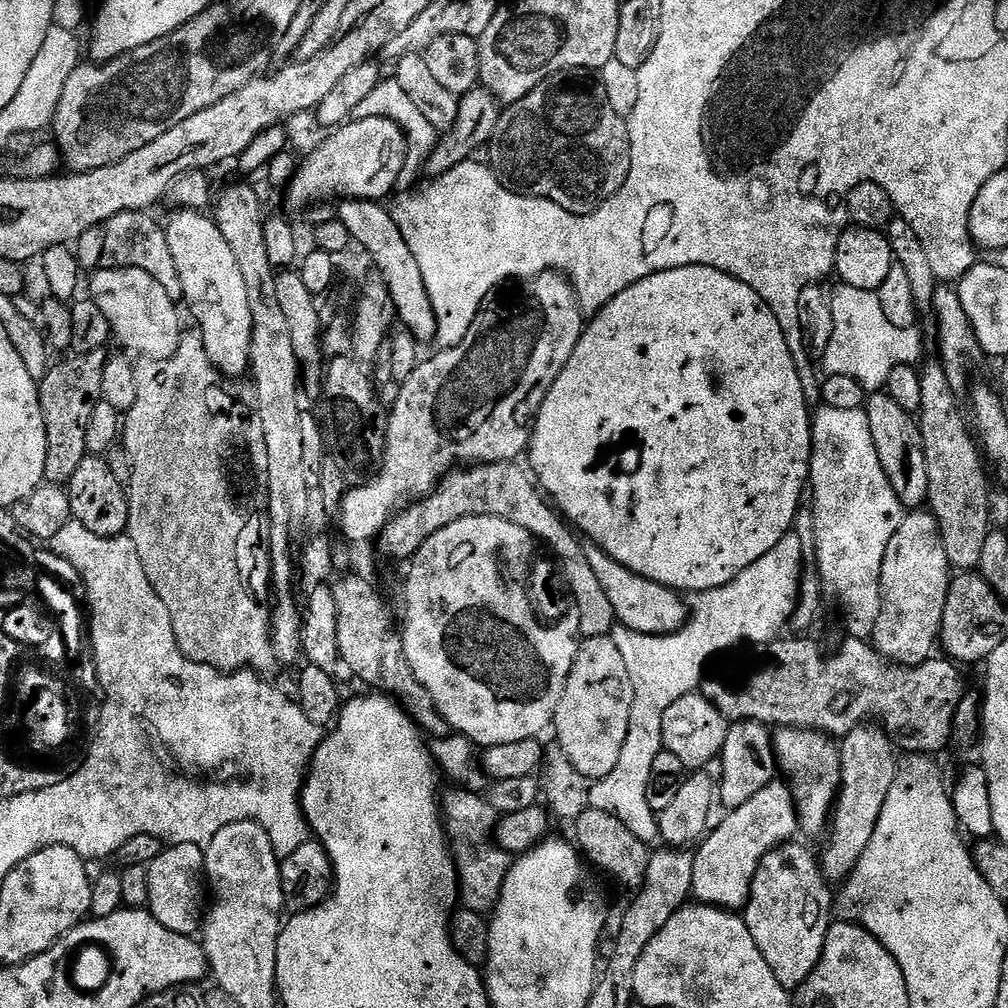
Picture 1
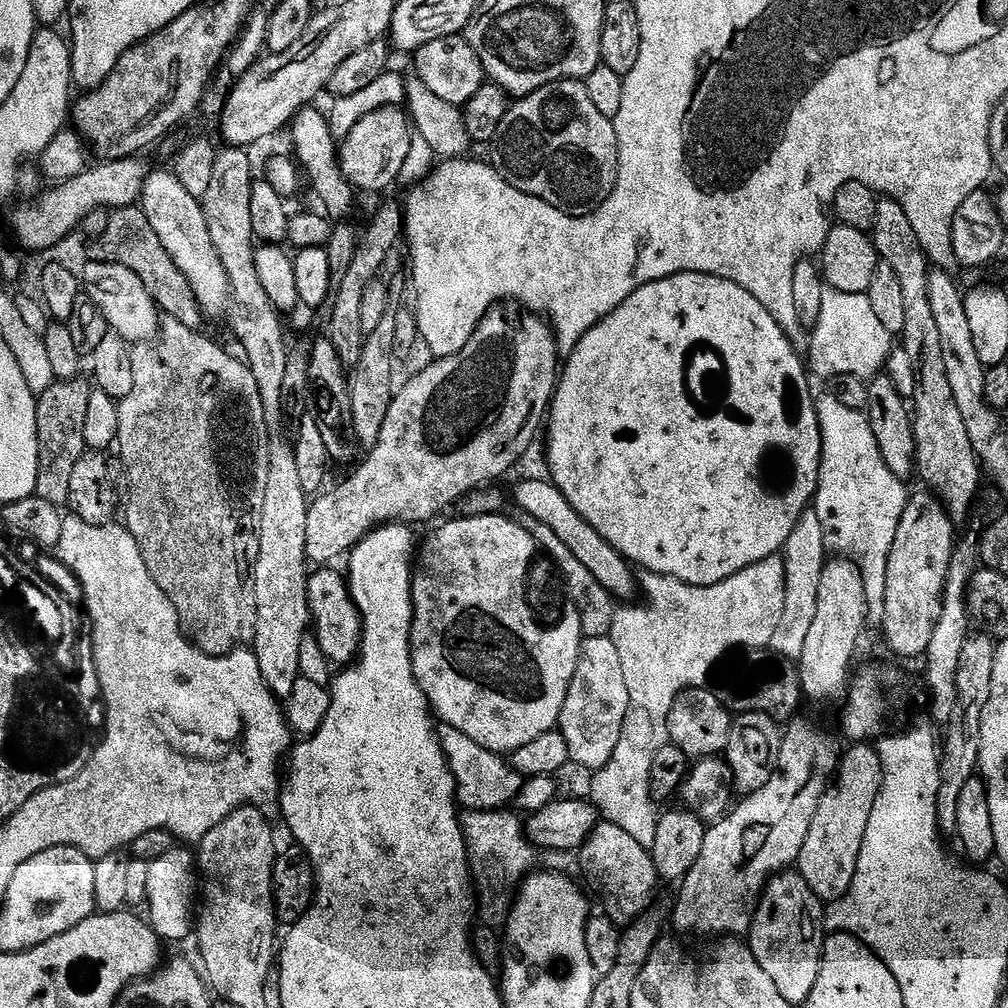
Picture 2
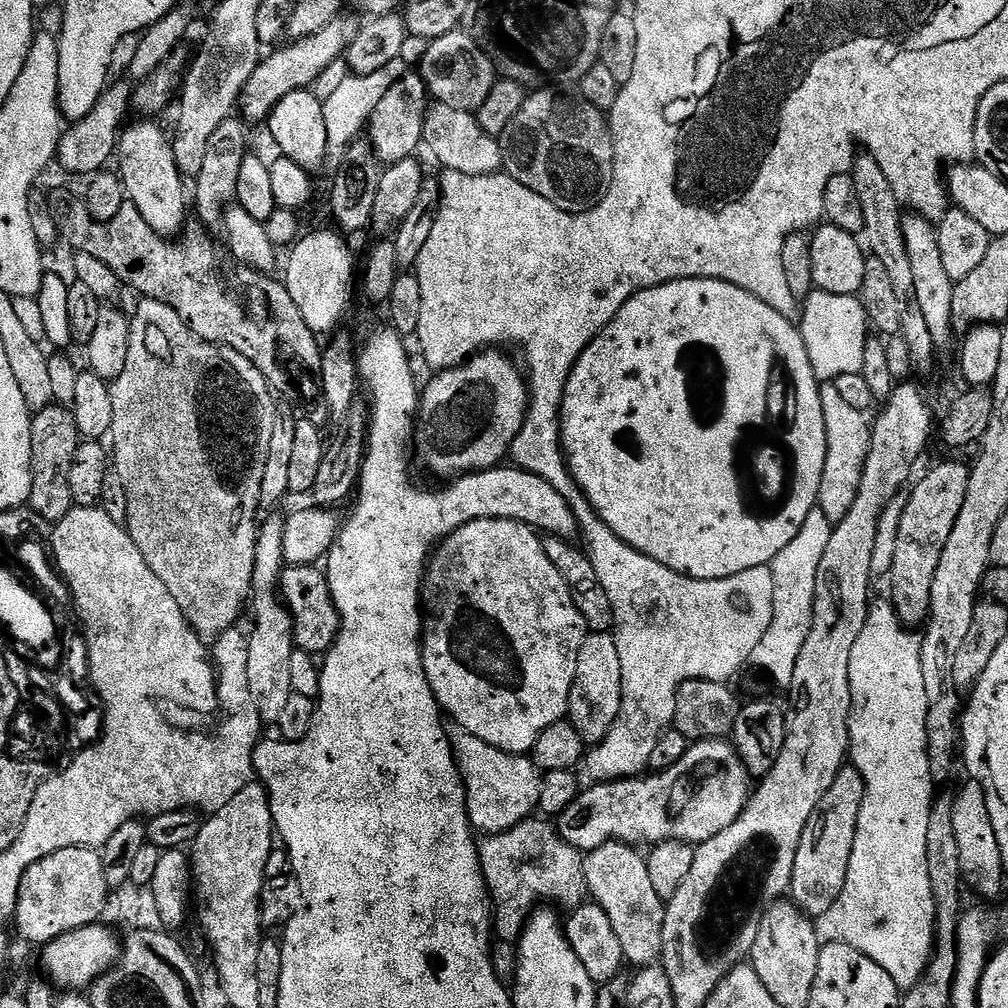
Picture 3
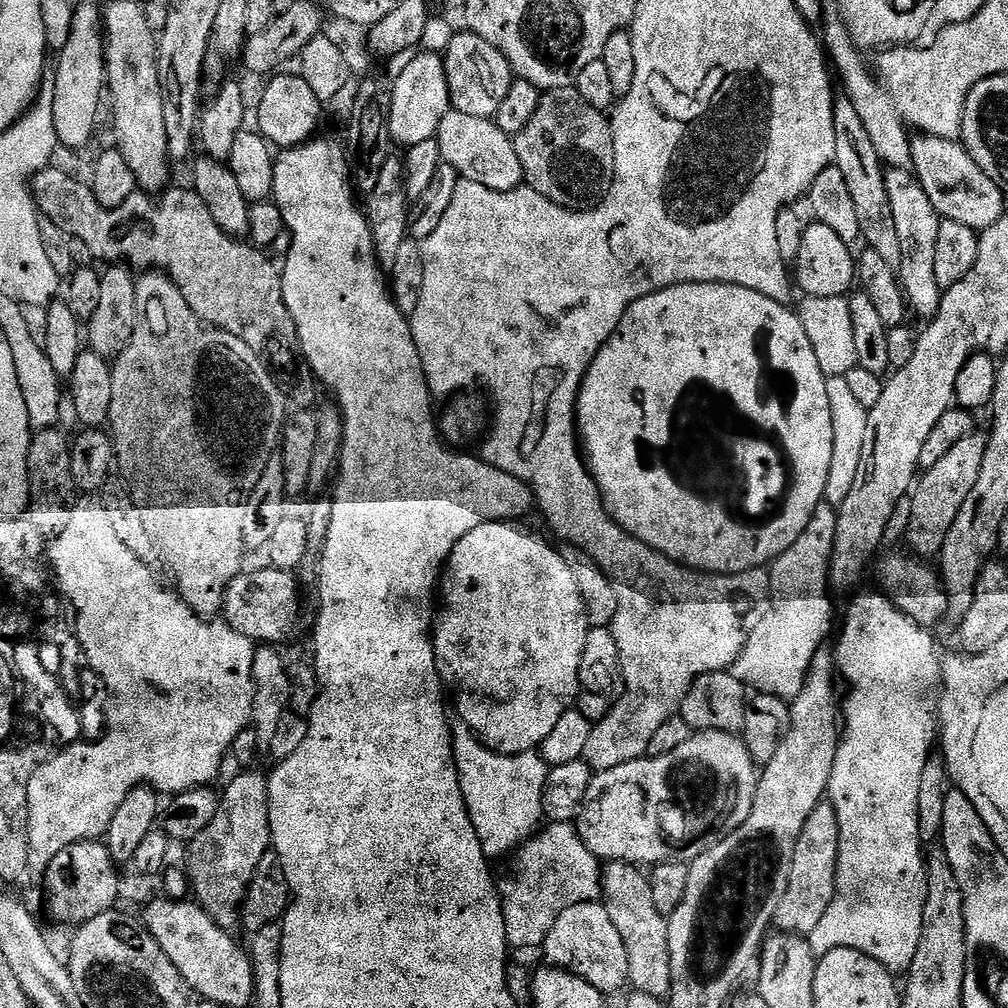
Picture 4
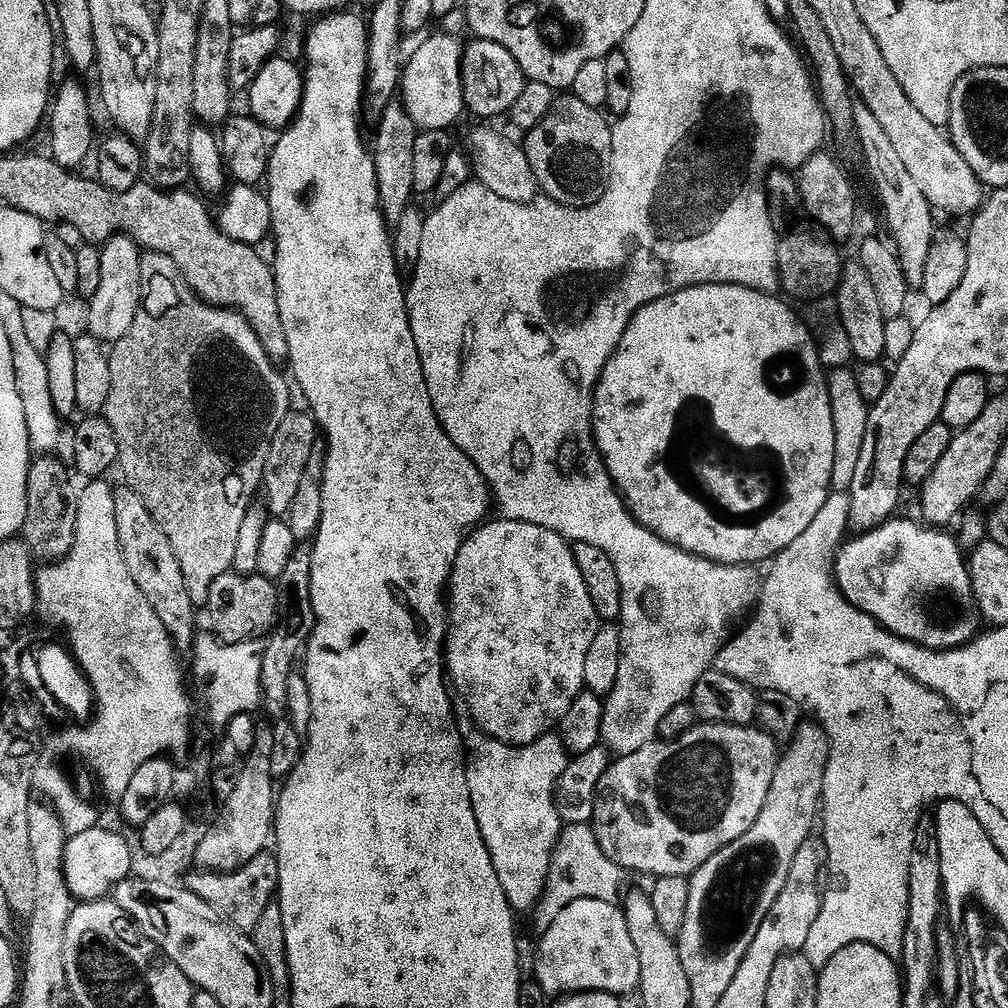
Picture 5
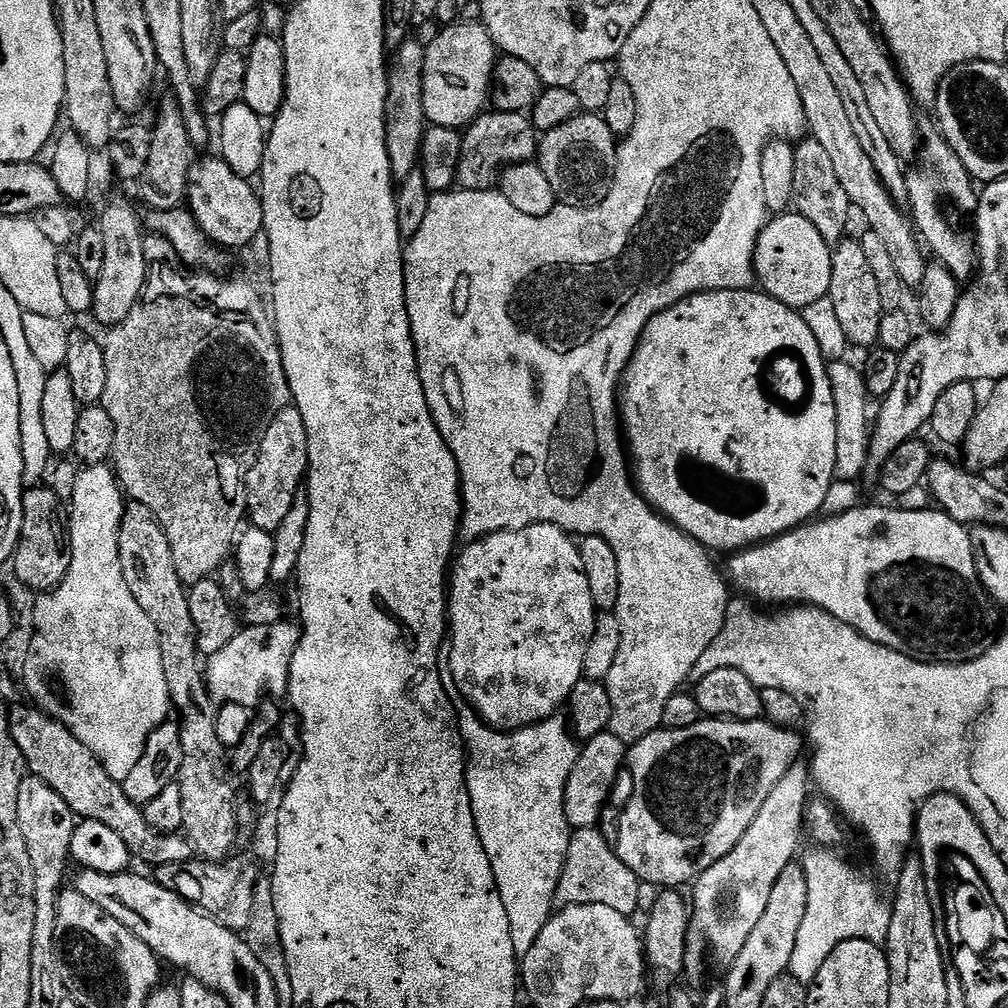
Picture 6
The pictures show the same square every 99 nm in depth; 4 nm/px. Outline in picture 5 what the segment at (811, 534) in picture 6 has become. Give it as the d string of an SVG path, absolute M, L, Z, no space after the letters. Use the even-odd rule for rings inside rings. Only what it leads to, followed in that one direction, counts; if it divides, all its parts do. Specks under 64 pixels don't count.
M889 518L869 532L857 535L857 540L849 539L835 553L836 587L844 595L844 599L850 601L860 612L865 612L878 621L887 632L906 642L927 648L929 652L945 652L971 644L981 631L982 621L974 611L968 562L957 537L948 533L951 531L923 522L915 524L912 520L896 519Z

